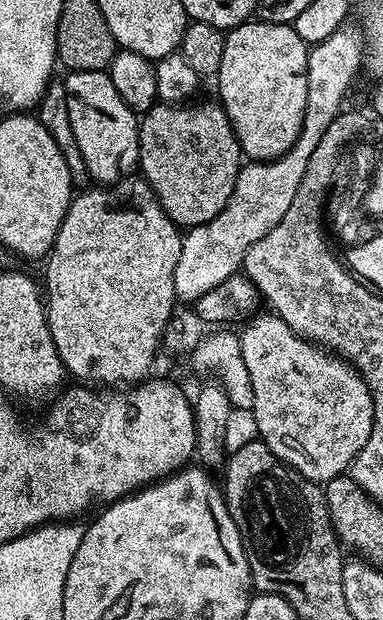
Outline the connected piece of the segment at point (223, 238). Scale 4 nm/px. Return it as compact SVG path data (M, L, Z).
M352 26L340 28L335 34L331 34L331 38L310 47L305 124L295 146L291 146L291 150L274 160L242 163L228 206L215 214L211 222L203 222L182 235L181 253L175 266L174 278L178 301L196 302L203 298L203 294L207 294L207 290L215 290L219 282L227 282L227 278L238 275L242 271L247 250L251 250L251 246L255 246L255 242L259 242L263 234L271 234L271 230L279 226L283 214L287 214L291 201L295 199L299 182L303 182L303 174L319 138L323 138L327 126L331 126L331 122L335 122L337 115L342 112L344 104L341 103L344 102L357 71L362 71L365 54L362 33L358 29L356 32Z

